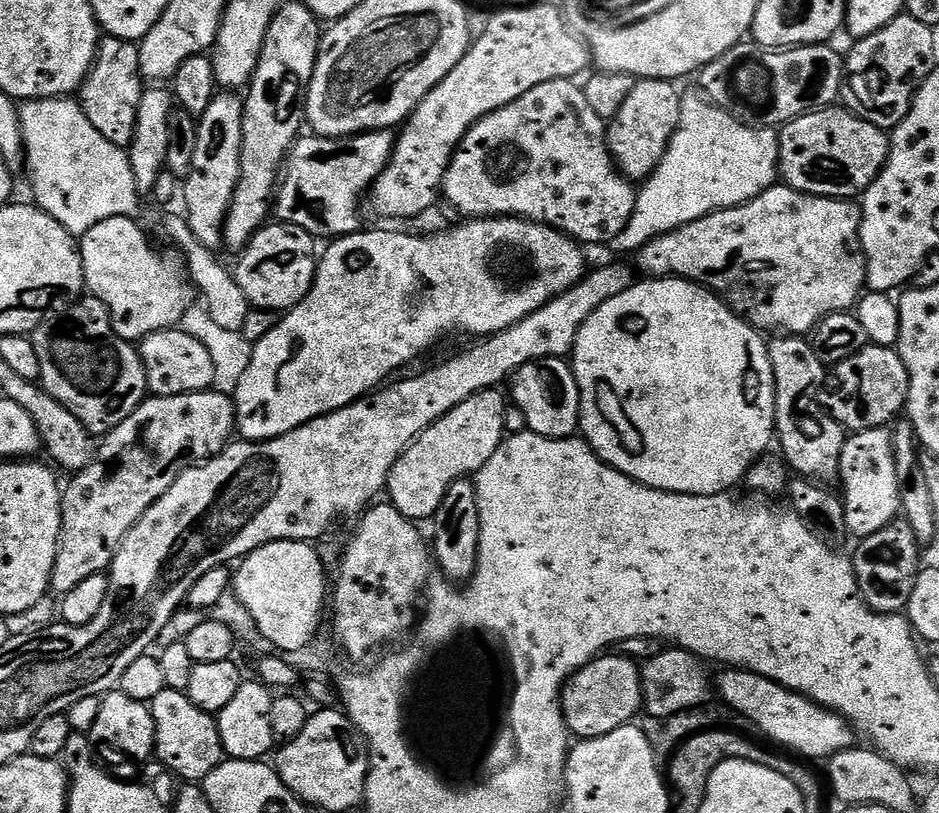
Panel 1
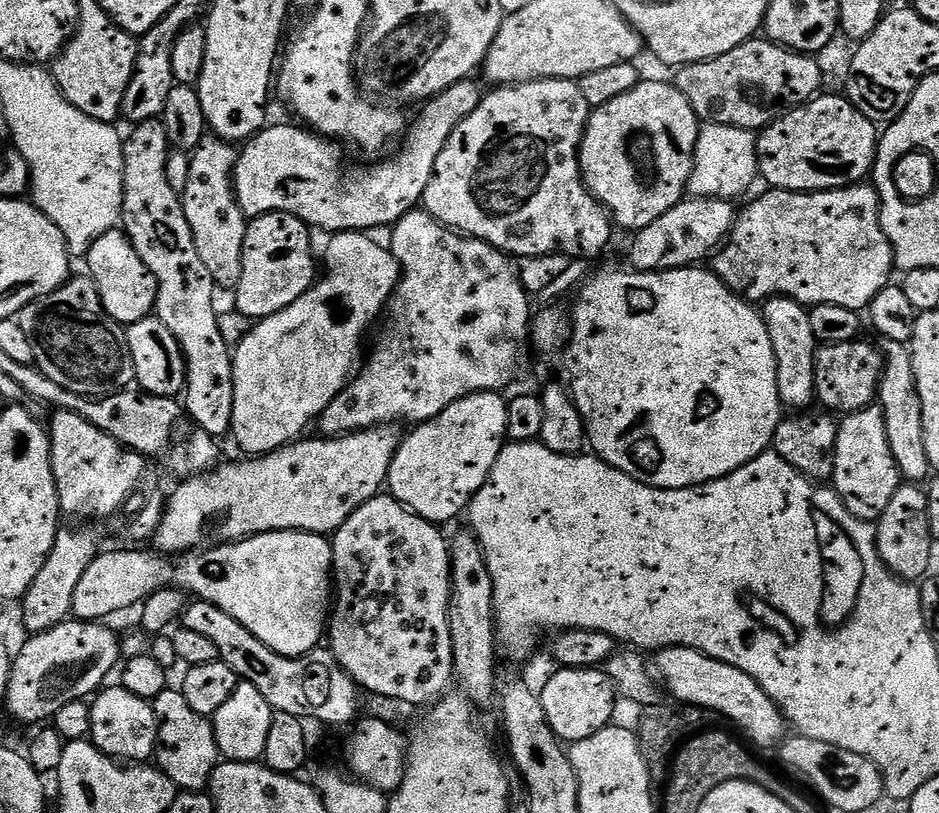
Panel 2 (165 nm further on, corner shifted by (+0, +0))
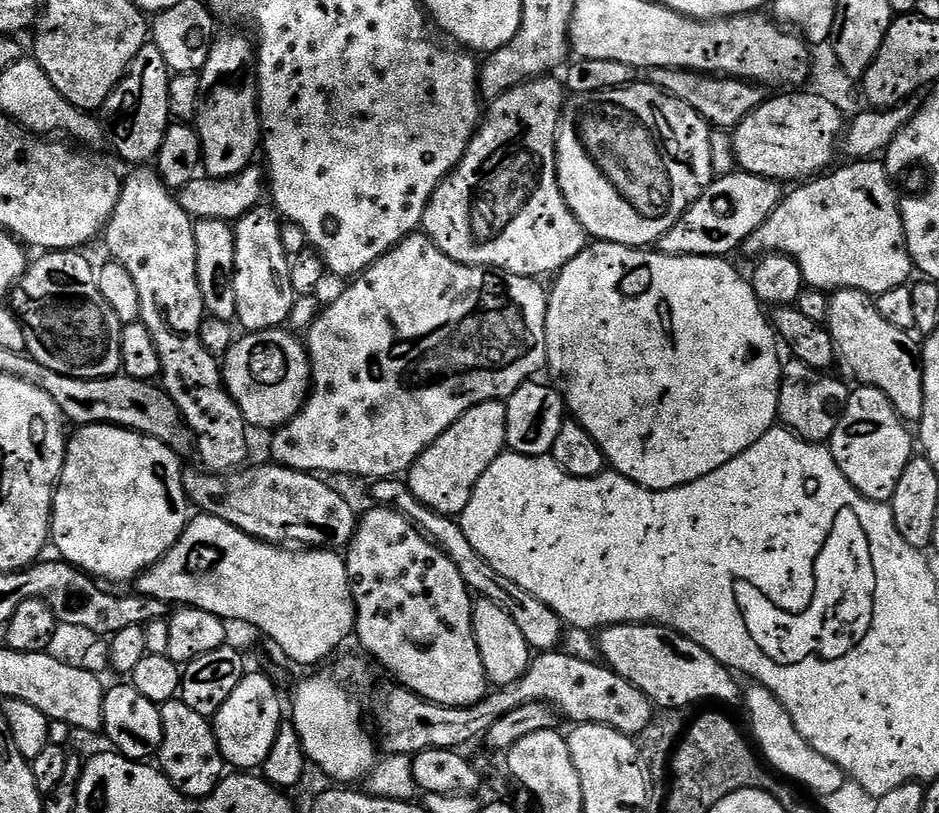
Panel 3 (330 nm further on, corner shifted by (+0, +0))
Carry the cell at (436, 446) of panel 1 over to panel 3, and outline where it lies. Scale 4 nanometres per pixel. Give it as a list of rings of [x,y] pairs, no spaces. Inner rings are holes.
[[[491,400],[466,410],[408,469],[406,483],[412,497],[438,514],[459,517],[466,510],[466,502],[470,502],[478,478],[505,451],[507,442],[506,403]]]

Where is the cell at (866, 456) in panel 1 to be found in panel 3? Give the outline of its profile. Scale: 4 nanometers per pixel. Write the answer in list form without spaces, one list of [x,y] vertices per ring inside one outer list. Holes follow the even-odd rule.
[[[860,386],[849,395],[844,412],[830,441],[832,457],[838,462],[838,470],[846,474],[850,486],[868,500],[879,504],[891,501],[902,470],[912,461],[914,436],[908,433],[909,425],[900,419],[890,398],[882,390]]]

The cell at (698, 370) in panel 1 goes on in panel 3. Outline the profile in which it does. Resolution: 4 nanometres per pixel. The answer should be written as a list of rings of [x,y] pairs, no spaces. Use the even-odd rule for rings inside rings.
[[[589,243],[555,277],[556,285],[548,292],[546,314],[547,375],[560,397],[571,419],[578,421],[594,438],[602,450],[605,461],[615,471],[630,478],[638,486],[651,492],[670,490],[686,486],[706,474],[714,474],[718,466],[726,466],[742,450],[750,450],[762,434],[766,434],[778,420],[778,398],[780,397],[780,374],[782,359],[778,333],[769,317],[764,316],[762,302],[754,294],[751,283],[727,259],[719,256],[671,256],[659,250],[627,248],[621,244]]]

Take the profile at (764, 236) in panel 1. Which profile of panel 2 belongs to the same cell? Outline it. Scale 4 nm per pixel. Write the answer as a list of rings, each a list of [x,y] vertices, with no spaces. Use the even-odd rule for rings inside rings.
[[[861,182],[851,188],[835,188],[829,192],[768,190],[765,193],[761,200],[754,201],[745,212],[743,209],[739,213],[728,239],[711,261],[711,271],[732,292],[749,302],[789,296],[805,306],[833,304],[864,310],[888,287],[893,279],[896,256],[880,225],[880,196],[875,187]]]

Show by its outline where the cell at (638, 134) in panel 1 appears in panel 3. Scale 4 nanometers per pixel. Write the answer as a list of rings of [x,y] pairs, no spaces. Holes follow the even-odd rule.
[[[647,82],[572,96],[565,103],[556,131],[556,173],[574,218],[596,242],[643,249],[659,245],[684,211],[712,184],[712,133],[710,125],[686,102]]]

